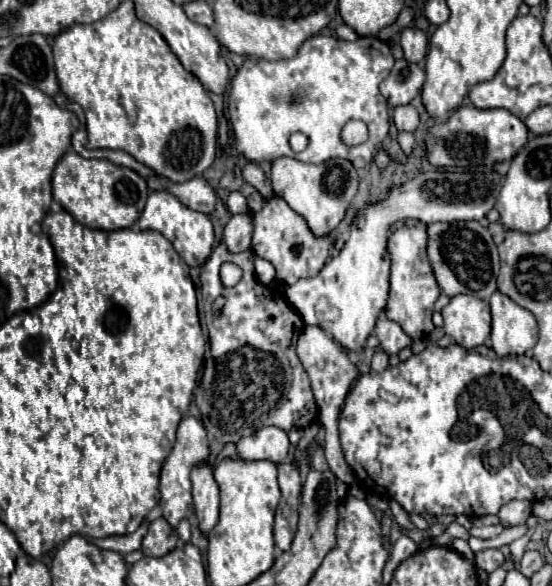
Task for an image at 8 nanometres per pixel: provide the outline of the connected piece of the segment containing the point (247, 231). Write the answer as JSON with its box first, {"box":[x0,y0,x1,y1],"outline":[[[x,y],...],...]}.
{"box":[223,213,253,253],"outline":[[[239,213],[239,215],[231,215],[229,223],[225,225],[223,231],[223,241],[229,247],[229,251],[237,253],[237,251],[245,251],[251,247],[251,237],[253,237],[253,223],[251,223],[251,215],[249,213]]]}

